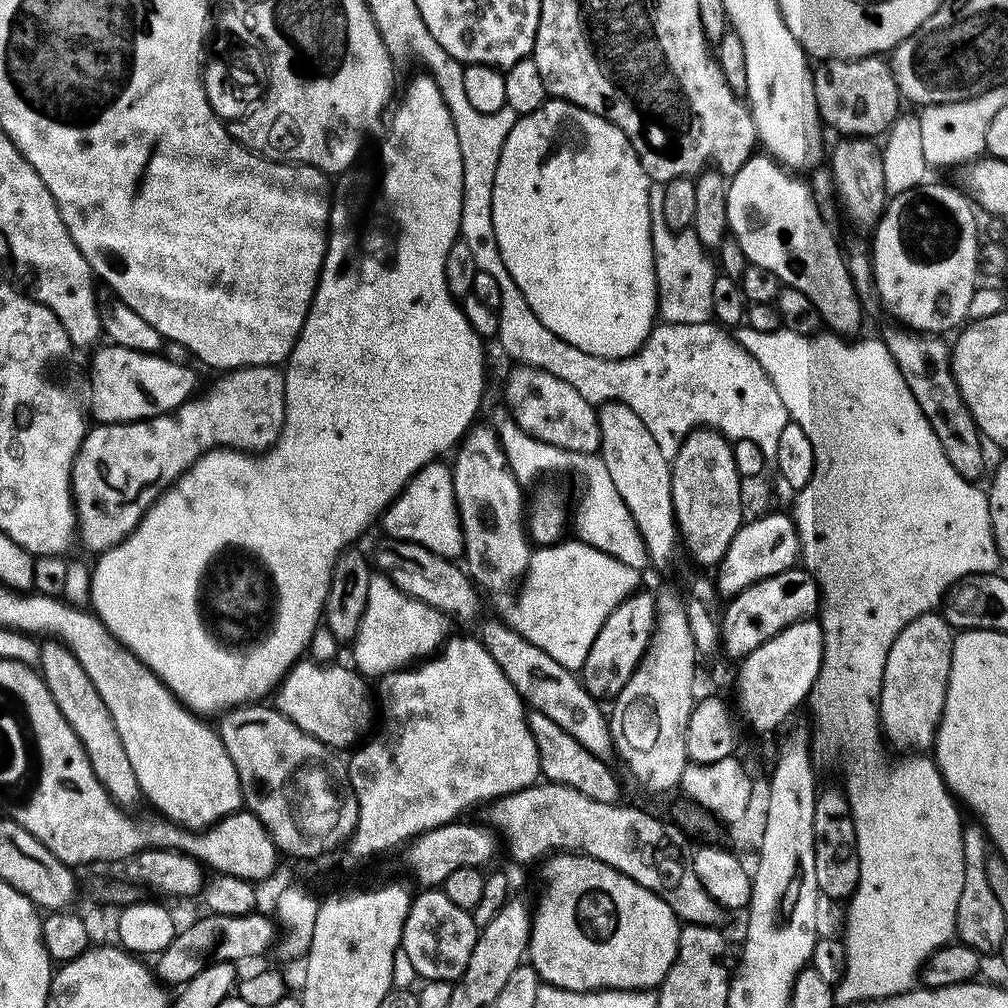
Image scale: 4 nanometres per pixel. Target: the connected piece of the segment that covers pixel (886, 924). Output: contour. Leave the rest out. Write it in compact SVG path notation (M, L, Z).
M740 326L735 329L734 335L736 341L758 361L762 370L766 370L770 382L774 382L774 390L778 390L778 394L782 398L782 406L786 406L790 420L806 432L806 437L809 438L810 444L813 446L812 476L806 482L806 486L795 493L796 505L790 508L790 515L795 520L796 532L800 535L800 560L803 567L807 568L808 573L816 580L821 595L818 619L824 635L824 657L822 658L820 673L814 682L806 704L812 707L812 720L816 723L817 730L826 739L833 740L837 750L840 751L840 764L844 767L842 791L847 796L848 805L852 811L854 834L856 835L856 853L860 867L857 886L846 904L848 905L848 929L842 933L842 939L848 951L848 965L844 971L844 977L839 984L835 985L835 1003L840 1006L856 1003L859 1005L865 1000L883 1000L886 996L898 996L901 992L909 991L917 983L928 957L933 952L943 948L956 936L958 898L962 898L962 886L964 885L962 838L964 837L965 825L960 824L959 810L961 811L961 809L944 784L944 779L935 759L928 754L908 754L903 758L896 758L900 760L891 764L884 757L886 741L881 731L880 687L883 682L883 670L886 668L887 655L890 652L891 644L895 642L899 632L908 622L924 612L930 612L941 607L941 601L952 584L957 584L966 575L996 572L1000 568L998 566L1002 563L1002 557L994 542L994 530L990 526L987 491L983 487L976 488L980 486L967 480L954 466L950 466L950 458L946 458L946 450L942 450L942 442L938 442L938 434L934 434L930 422L926 422L926 414L922 414L922 406L918 406L918 402L914 402L914 394L910 394L910 386L906 386L906 378L902 378L902 374L883 339L841 338L831 330L824 330L819 334L809 334L795 332L783 326L777 332L770 334L762 334L762 330Z

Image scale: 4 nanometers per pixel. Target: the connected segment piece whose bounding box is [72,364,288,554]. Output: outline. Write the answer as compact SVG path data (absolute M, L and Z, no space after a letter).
M250 366L225 371L208 389L192 397L187 404L167 412L165 416L152 416L148 420L130 421L123 424L97 423L84 434L78 454L72 463L72 503L76 506L76 531L79 543L85 544L92 554L110 550L120 544L140 525L148 507L176 479L196 461L203 452L216 448L232 448L236 452L259 454L276 445L282 434L286 418L286 376L279 367Z

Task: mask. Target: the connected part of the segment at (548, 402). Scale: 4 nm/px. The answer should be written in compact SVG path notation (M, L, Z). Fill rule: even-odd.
M521 363L512 367L516 368L510 369L504 380L504 404L508 407L510 419L518 422L526 434L550 446L587 456L599 453L600 427L594 405L586 402L574 386L562 382L562 378L556 378L546 370Z

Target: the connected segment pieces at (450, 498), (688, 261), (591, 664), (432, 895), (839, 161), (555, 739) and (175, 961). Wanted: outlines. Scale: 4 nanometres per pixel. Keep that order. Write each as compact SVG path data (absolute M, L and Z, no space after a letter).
M433 462L418 470L414 478L408 480L399 496L392 501L391 506L385 510L383 524L385 537L426 546L426 550L450 561L463 557L464 535L460 529L460 515L456 509L451 467L444 462Z
M663 187L651 189L652 253L656 267L656 307L658 316L665 324L707 324L713 319L712 299L714 282L718 275L718 264L713 253L704 248L702 242L692 230L673 230L663 221Z
M637 590L612 611L606 622L602 622L602 630L598 630L598 638L594 638L594 646L590 646L590 654L586 654L586 662L578 673L584 688L596 701L611 701L622 690L622 686L630 682L630 674L634 674L640 659L648 650L648 639L655 618L656 596Z
M438 888L423 889L417 893L403 924L401 951L403 957L414 966L416 974L425 981L447 980L454 982L465 972L479 929L471 913L451 902L444 891Z
M844 136L837 140L840 141L833 148L831 145L830 156L832 152L832 180L836 183L840 204L858 227L875 225L890 199L882 174L881 145L867 136Z
M529 711L527 713L530 734L534 734L534 742L538 746L538 758L540 759L540 770L545 781L562 786L570 786L586 798L594 802L606 802L607 804L617 803L620 786L616 782L616 776L608 769L608 760L599 760L582 742L570 738L562 726L554 726L550 718L541 712Z
M257 910L249 912L246 916L204 914L197 924L192 924L189 928L181 927L168 943L168 947L159 953L159 979L164 982L173 980L176 986L180 986L216 961L242 962L247 956L262 955L271 944L273 947L278 936L278 928L273 917L263 916L262 912Z

